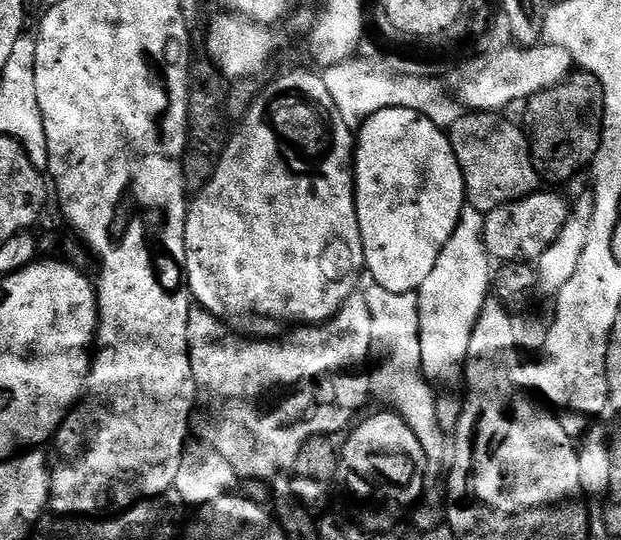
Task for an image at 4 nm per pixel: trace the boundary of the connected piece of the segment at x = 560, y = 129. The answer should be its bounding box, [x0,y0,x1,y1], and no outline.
[524,72,605,183]

